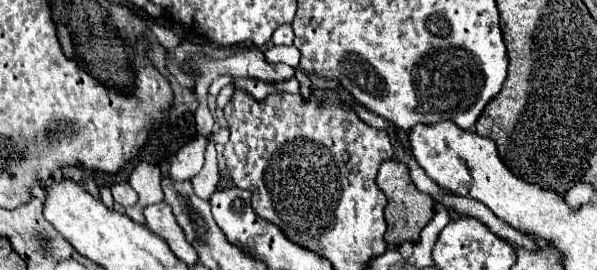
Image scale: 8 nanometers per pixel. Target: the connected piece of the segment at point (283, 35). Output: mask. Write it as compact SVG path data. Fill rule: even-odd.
M288 24L276 28L276 32L272 34L272 44L292 44L292 40L294 40L294 32L292 26Z

